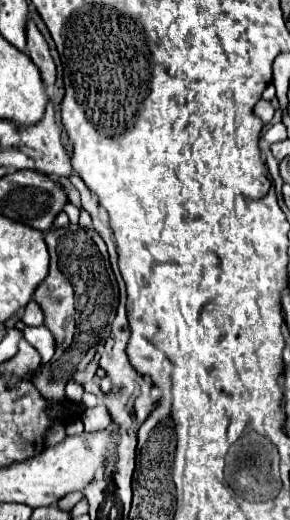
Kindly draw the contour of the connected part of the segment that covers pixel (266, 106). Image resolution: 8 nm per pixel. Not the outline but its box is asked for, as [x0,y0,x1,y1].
[255,100,273,124]

